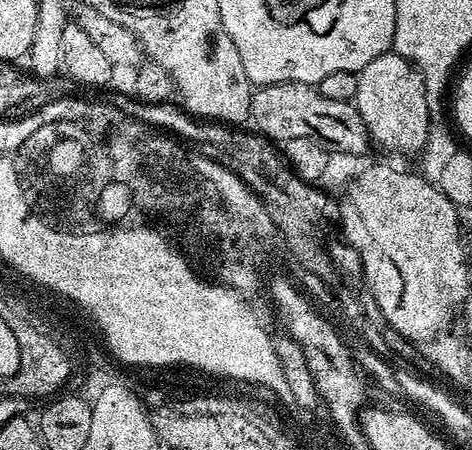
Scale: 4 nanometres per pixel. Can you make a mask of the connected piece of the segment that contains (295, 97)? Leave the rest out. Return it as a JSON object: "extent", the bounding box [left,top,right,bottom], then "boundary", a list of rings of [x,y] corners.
{"extent":[250,84,372,156],"boundary":[[[313,84],[261,85],[250,97],[250,120],[261,135],[275,142],[284,142],[288,138],[312,138],[331,153],[343,152],[346,156],[362,156],[372,148],[364,118],[360,118],[357,107],[351,102],[324,98]]]}

